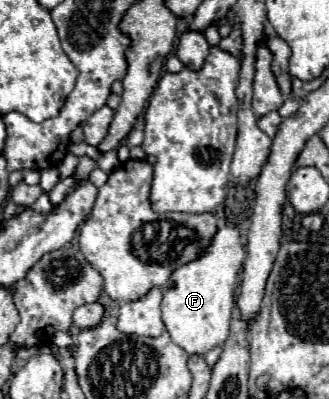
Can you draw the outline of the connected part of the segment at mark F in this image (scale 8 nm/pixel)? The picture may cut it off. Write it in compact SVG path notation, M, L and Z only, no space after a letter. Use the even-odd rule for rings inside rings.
M224 222L212 238L212 244L192 262L176 268L170 276L172 288L164 290L162 320L172 340L188 354L206 354L230 336L230 318L234 308L236 284L246 258L246 242L242 230Z

